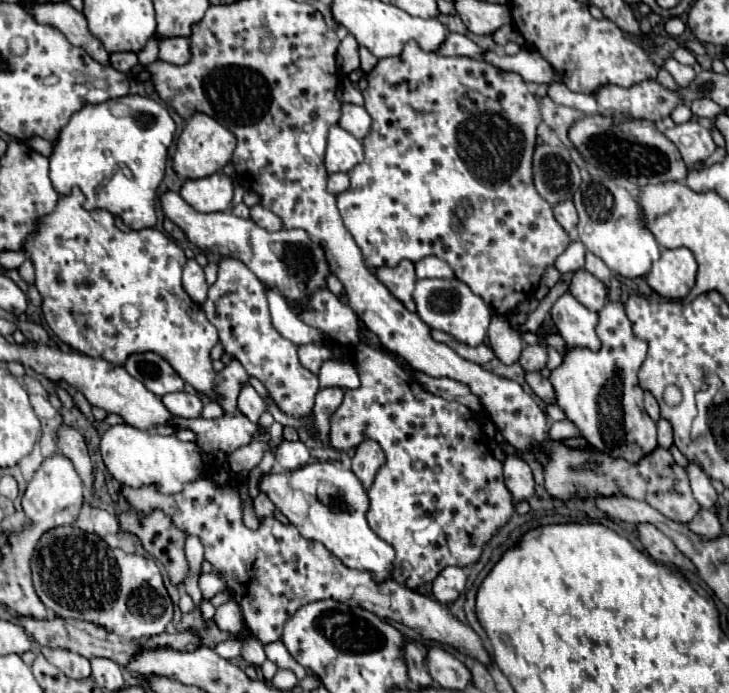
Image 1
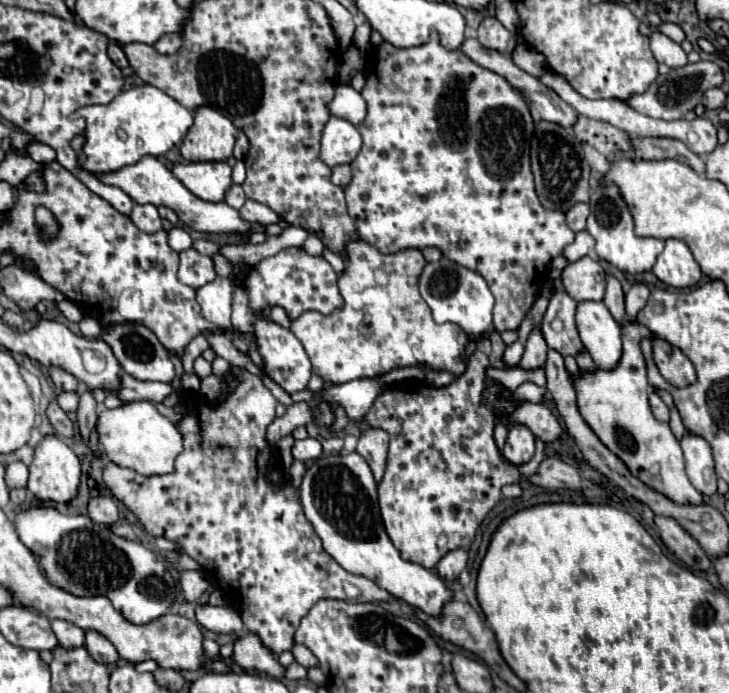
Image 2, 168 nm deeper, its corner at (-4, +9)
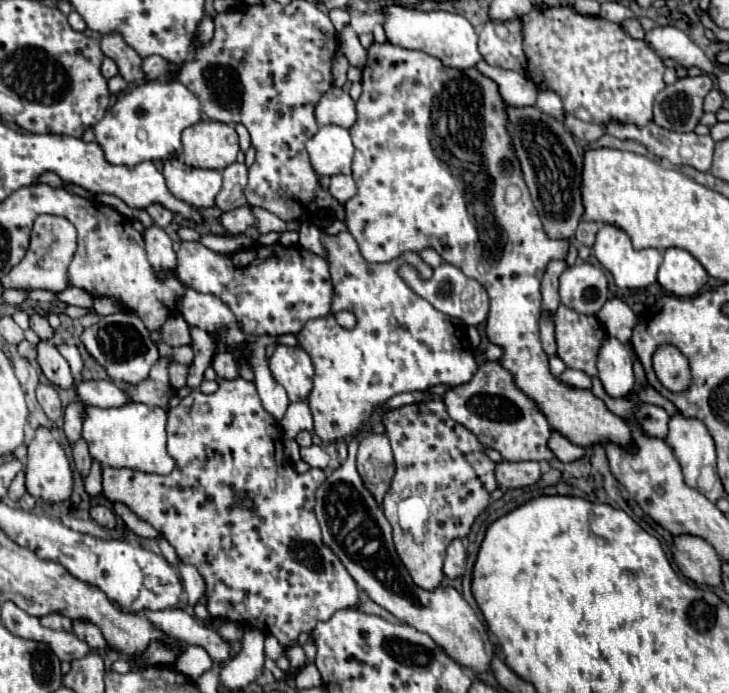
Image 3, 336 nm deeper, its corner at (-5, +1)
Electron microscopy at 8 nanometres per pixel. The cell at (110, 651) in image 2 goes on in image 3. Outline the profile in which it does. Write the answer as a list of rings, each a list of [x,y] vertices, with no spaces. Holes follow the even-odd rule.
[[[76,621],[74,623],[74,633],[84,643],[92,645],[92,651],[104,651],[106,649],[106,639],[102,637],[102,633],[100,633],[100,629],[96,625],[84,623],[84,621]]]

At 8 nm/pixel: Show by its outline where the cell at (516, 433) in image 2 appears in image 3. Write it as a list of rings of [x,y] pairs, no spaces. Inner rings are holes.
[[[498,361],[482,363],[472,381],[444,393],[444,403],[454,421],[468,427],[486,447],[496,449],[506,461],[550,461],[554,457],[546,445],[550,437],[546,417],[538,405],[518,389],[514,375]]]

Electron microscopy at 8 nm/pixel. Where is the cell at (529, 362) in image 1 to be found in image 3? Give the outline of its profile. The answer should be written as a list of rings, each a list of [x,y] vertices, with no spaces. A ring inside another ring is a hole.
[[[560,305],[554,315],[556,327],[556,343],[558,357],[570,369],[578,369],[596,375],[596,353],[600,349],[600,341],[606,335],[604,327],[596,317],[576,313],[566,305]]]

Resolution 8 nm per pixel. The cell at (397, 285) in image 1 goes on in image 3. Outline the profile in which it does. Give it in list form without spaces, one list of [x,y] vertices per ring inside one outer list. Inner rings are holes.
[[[340,231],[334,237],[322,233],[322,243],[330,255],[328,265],[330,265],[330,275],[334,283],[332,315],[308,321],[304,329],[296,335],[296,339],[298,339],[298,345],[310,355],[316,371],[314,387],[310,391],[308,403],[314,415],[314,433],[324,443],[350,439],[370,419],[376,405],[388,401],[398,393],[424,391],[434,385],[450,385],[450,387],[464,385],[464,381],[470,381],[474,377],[478,363],[474,361],[474,355],[472,355],[472,345],[468,341],[466,325],[436,311],[428,301],[416,295],[398,273],[402,265],[412,265],[418,269],[422,279],[430,279],[432,267],[428,267],[418,253],[408,251],[394,261],[374,265],[360,255],[358,243],[348,231]],[[338,311],[354,313],[356,317],[354,329],[344,329],[336,323],[334,313]]]

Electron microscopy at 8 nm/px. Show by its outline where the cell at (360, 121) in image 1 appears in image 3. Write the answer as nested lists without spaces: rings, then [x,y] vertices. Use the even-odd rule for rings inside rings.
[[[330,87],[316,105],[318,125],[338,125],[350,129],[356,123],[356,107],[352,97],[340,87]]]

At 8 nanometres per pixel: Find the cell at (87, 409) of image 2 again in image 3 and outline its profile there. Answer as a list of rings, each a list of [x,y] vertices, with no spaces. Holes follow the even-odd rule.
[[[78,439],[74,443],[74,461],[76,461],[76,469],[86,477],[88,471],[90,471],[90,463],[92,463],[92,457],[88,453],[88,445],[84,439]]]

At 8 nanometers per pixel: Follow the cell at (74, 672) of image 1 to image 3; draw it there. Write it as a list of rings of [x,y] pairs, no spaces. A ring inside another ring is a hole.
[[[52,613],[52,615],[46,615],[40,619],[40,623],[48,629],[54,629],[54,631],[72,631],[72,621],[64,615],[58,615],[58,613]]]

